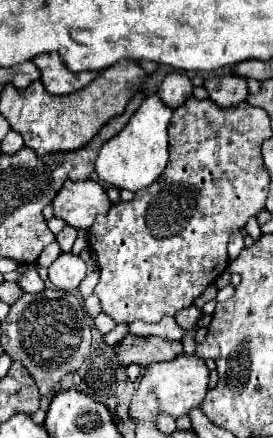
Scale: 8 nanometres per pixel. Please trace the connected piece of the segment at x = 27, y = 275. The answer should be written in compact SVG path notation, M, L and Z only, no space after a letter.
M29 263L25 265L25 273L19 277L19 287L27 293L39 293L45 285L43 285L43 279L39 277L37 273L37 265Z

